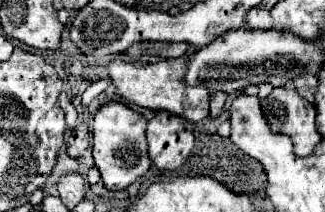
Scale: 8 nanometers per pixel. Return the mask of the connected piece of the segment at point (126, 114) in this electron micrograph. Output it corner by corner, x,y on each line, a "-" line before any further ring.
111,101
97,111
93,125
93,159
107,189
127,189
133,181
137,181
149,171
151,161
147,155
145,129
147,119
141,113
125,107
123,103

